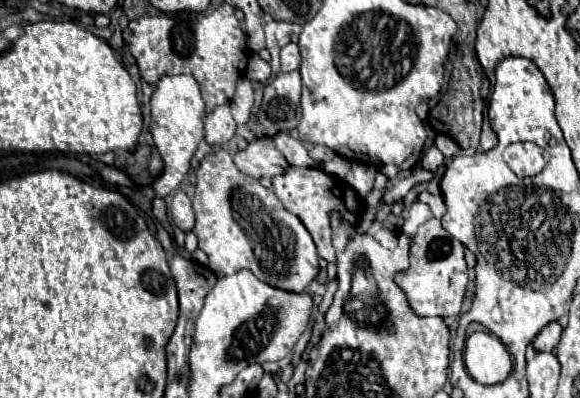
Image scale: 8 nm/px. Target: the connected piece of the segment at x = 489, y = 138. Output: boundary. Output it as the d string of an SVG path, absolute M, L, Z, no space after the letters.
M484 122L484 128L482 128L482 138L480 138L480 150L492 150L494 146L496 146L496 142L498 142L498 138L496 138L496 134L494 134L494 130L490 128L490 124L488 122Z

